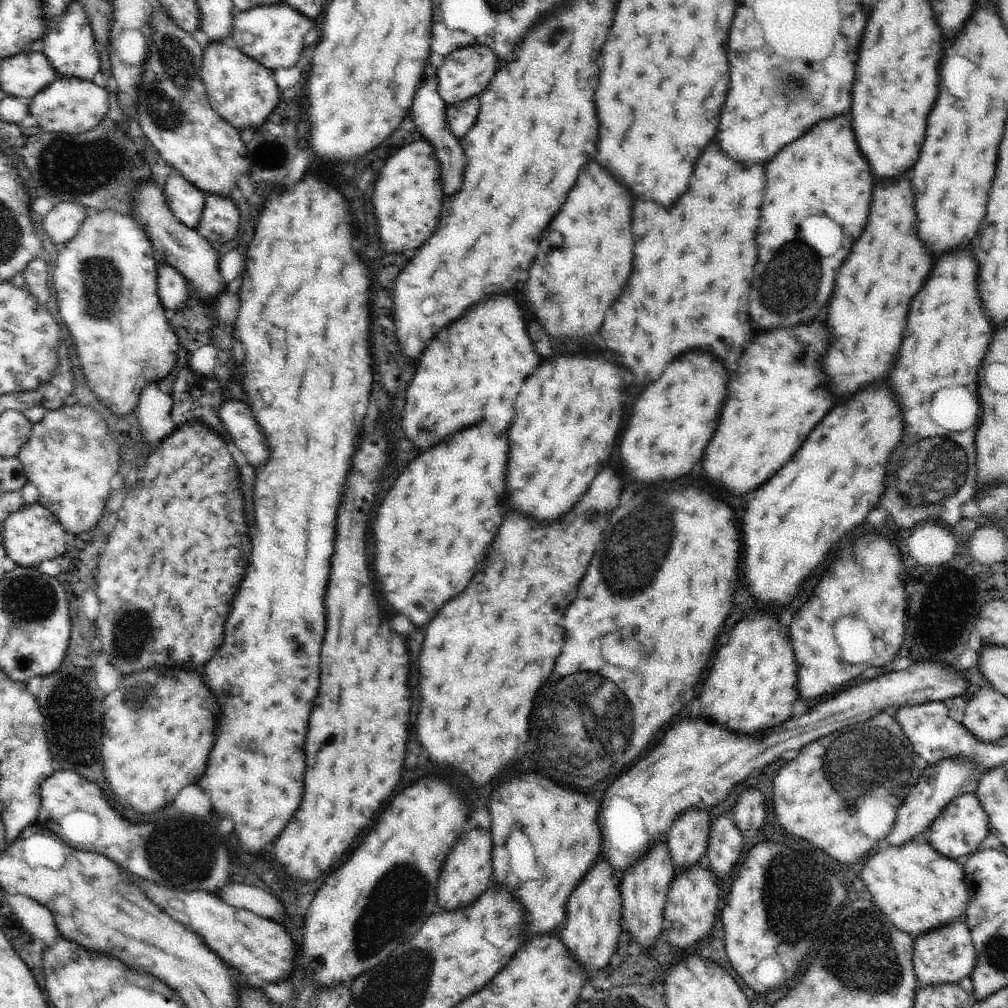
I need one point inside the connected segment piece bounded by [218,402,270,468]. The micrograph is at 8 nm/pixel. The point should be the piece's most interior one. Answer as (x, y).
(245, 433)

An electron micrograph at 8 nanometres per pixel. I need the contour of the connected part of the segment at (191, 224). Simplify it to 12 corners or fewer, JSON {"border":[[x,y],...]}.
{"border":[[177,173],[163,190],[174,216],[195,229],[205,192]]}

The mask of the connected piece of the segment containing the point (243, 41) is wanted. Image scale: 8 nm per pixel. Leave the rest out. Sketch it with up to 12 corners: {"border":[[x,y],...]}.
{"border":[[280,2],[235,13],[231,36],[274,71],[296,66],[312,19]]}

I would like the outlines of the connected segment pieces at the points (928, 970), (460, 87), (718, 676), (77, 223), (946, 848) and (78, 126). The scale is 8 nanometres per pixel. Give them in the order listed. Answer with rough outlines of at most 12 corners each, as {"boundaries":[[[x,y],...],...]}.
{"boundaries":[[[964,917],[914,939],[918,990],[976,966]],[[480,42],[445,56],[438,94],[455,105],[484,92],[498,56]],[[774,612],[718,650],[700,714],[744,734],[782,724],[798,664]],[[58,204],[41,225],[67,245],[89,215],[84,206]],[[974,793],[951,800],[928,842],[948,858],[972,854],[989,835]],[[56,78],[32,97],[41,131],[82,134],[110,108],[105,88]]]}

